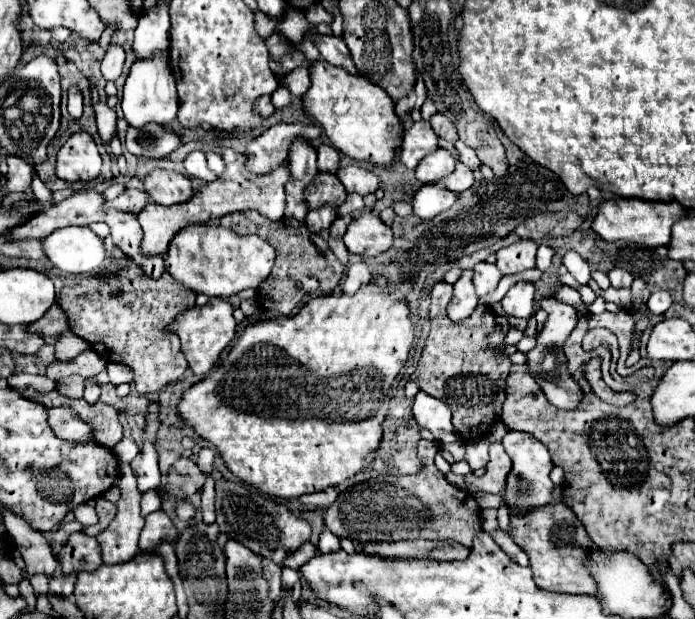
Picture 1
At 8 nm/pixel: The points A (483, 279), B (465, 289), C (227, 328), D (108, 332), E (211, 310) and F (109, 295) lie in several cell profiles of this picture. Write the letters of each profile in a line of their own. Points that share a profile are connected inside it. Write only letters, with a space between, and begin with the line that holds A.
A
B
C E
D F

